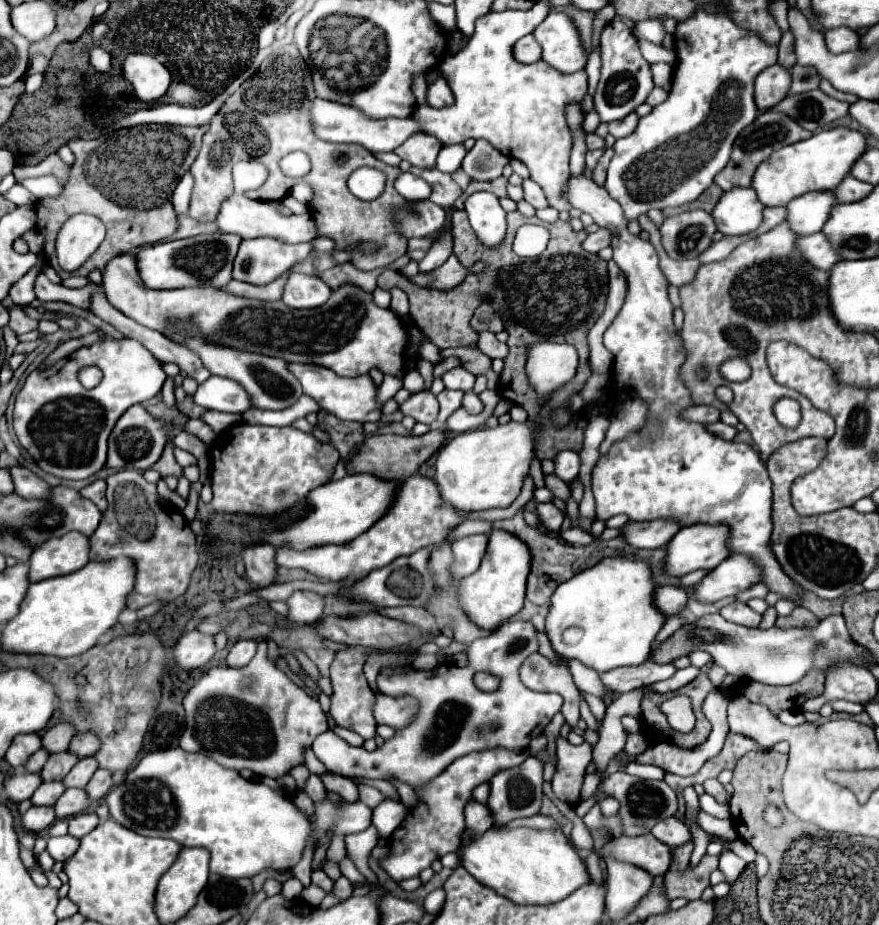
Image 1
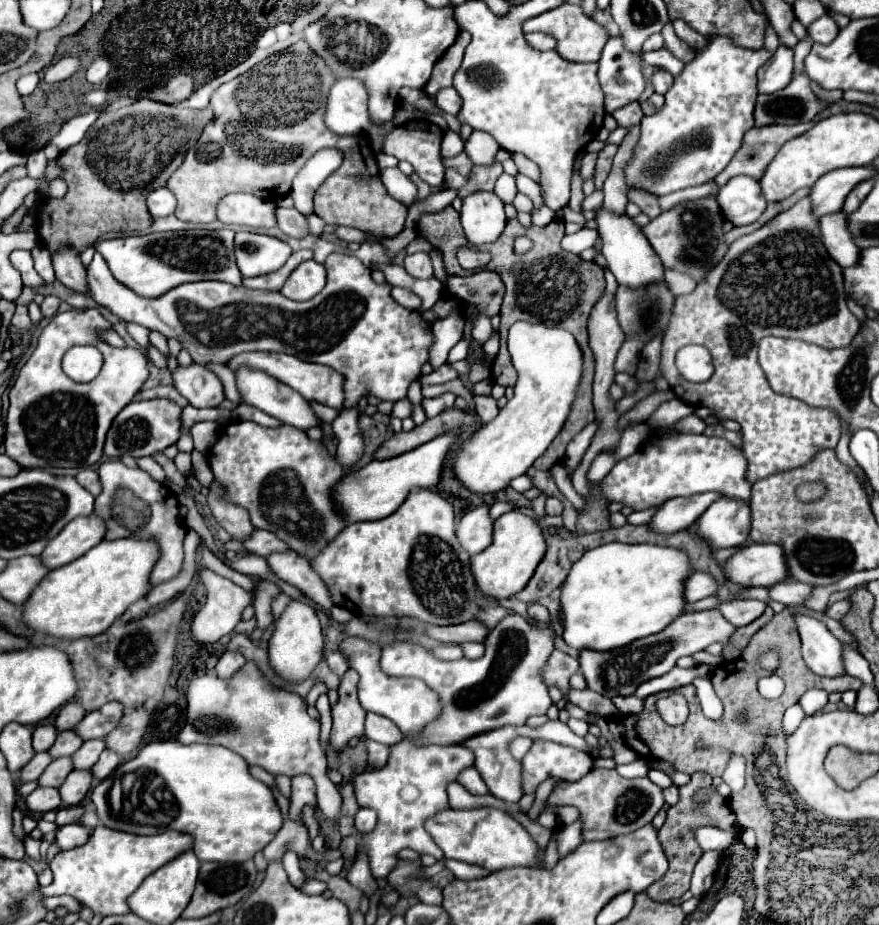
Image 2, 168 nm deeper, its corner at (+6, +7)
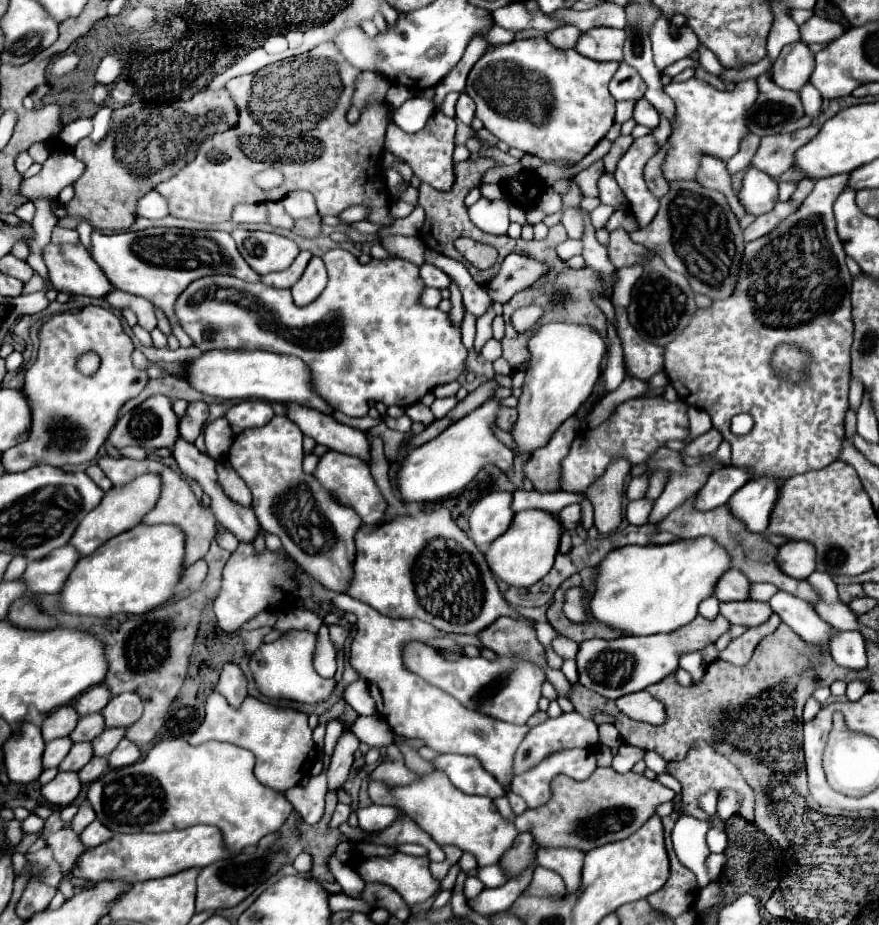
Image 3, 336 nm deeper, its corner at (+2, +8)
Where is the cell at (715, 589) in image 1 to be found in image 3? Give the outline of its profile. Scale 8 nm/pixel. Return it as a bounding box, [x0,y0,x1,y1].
[778,541,816,579]

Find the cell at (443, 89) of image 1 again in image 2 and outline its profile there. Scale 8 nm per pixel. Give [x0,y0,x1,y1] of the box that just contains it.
[434,88,462,116]

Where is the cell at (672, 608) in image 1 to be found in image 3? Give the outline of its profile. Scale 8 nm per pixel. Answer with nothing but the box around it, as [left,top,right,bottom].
[716,569,750,601]

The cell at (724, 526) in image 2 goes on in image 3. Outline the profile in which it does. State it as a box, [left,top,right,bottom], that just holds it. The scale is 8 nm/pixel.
[728,477,782,533]

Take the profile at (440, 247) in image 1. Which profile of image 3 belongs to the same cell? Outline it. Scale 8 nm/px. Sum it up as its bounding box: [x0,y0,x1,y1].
[420,263,450,289]

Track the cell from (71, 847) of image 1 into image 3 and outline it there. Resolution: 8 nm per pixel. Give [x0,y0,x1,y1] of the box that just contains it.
[80,821,114,849]

